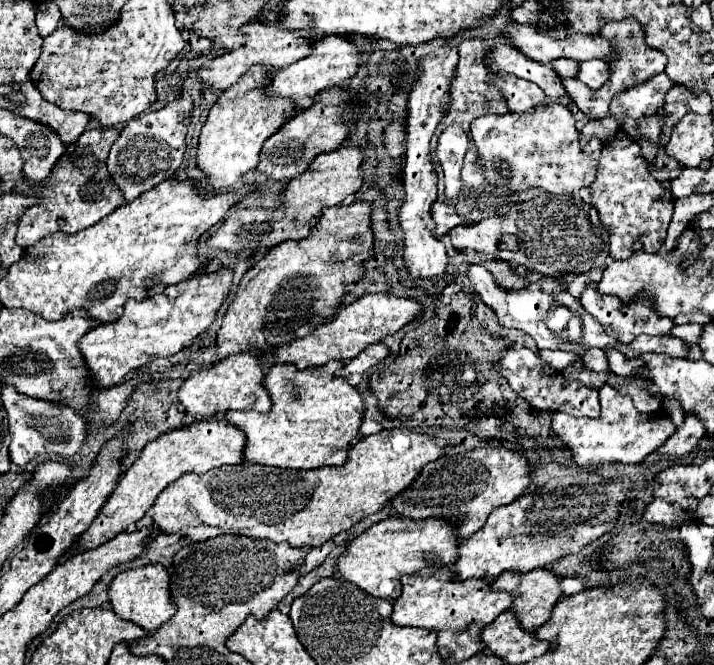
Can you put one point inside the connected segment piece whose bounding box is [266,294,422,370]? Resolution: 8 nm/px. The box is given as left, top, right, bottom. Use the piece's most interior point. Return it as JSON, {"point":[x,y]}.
{"point":[367,320]}

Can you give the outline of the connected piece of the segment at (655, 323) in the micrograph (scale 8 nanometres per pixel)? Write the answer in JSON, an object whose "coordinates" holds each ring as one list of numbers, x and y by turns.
{"coordinates":[[588,286,582,296,580,296,580,302,584,302,584,308,604,326,606,334,616,338,618,342,622,344,628,344,632,342,636,336,640,334,650,334,650,336,662,336,662,334,668,334,670,328,674,326,672,320,664,320,662,316,656,316,648,304,620,304,620,300,616,300,616,296,600,296,596,292,594,286]]}

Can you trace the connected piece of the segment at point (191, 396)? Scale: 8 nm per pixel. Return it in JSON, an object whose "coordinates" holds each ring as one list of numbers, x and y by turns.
{"coordinates":[[248,352,226,356,210,366,198,366,180,386,178,400,186,408,190,416,196,420,212,418,214,414,226,412,226,410,256,410,256,412,268,412,272,402,262,386,262,364,258,356,252,356]]}

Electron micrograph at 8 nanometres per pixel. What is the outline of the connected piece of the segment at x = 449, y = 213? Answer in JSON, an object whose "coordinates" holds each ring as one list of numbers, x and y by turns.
{"coordinates":[[434,202,434,204,432,204,432,208,430,208,430,216,432,216,434,224,436,224,434,232,436,232,438,236,444,236,444,234,446,234,450,228,454,228,454,226,468,224,466,220,462,220,462,218,456,214,454,206,440,204,440,202]]}

